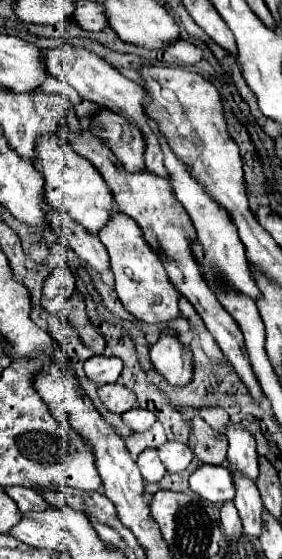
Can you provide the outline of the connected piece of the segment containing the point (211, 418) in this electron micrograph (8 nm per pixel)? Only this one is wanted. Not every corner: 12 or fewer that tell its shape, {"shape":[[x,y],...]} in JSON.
{"shape":[[201,408],[199,416],[223,432],[229,416],[223,408]]}

